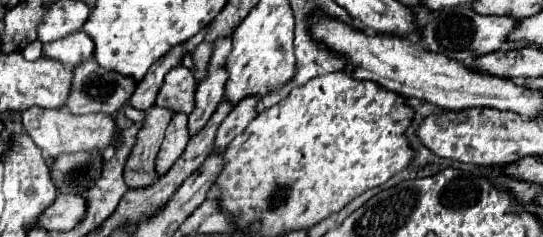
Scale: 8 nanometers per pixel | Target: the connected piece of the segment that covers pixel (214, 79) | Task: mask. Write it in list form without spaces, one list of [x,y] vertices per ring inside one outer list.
[[[230,38],[216,40],[214,54],[212,54],[212,60],[208,66],[208,78],[204,82],[200,82],[196,88],[196,104],[194,104],[194,112],[190,114],[190,120],[188,120],[190,136],[196,136],[206,126],[206,122],[214,114],[216,106],[224,98],[224,84],[228,78],[228,74],[224,70],[224,60],[230,54],[230,50],[232,50]]]

